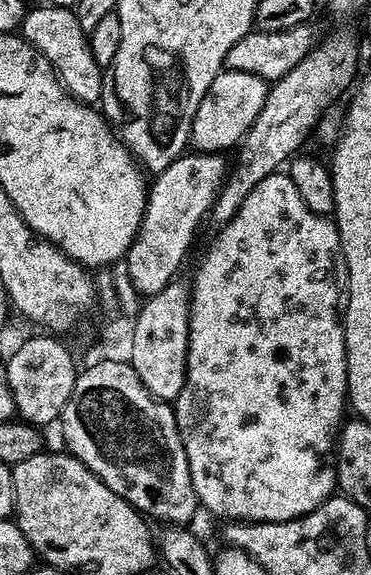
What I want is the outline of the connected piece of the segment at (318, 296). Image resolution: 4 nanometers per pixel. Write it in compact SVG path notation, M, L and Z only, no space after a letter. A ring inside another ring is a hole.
M278 173L278 174L275 174L275 175L268 175L268 176L267 176L267 177L263 177L263 181L259 181L259 185L255 185L255 189L251 189L251 193L247 193L247 197L246 197L246 198L245 198L245 200L244 200L244 201L243 201L243 205L239 205L239 211L238 211L238 212L237 212L237 213L235 213L235 217L231 217L231 221L230 221L230 222L229 222L229 223L227 223L227 224L224 224L224 226L222 226L222 227L221 227L221 228L220 228L220 230L218 230L218 231L221 231L221 232L219 232L219 233L218 233L218 235L217 235L217 236L215 236L215 237L214 237L214 239L213 239L213 240L211 240L211 241L210 241L210 243L209 243L209 248L207 248L207 249L206 249L206 251L205 251L205 252L203 252L203 253L202 253L202 255L201 255L201 260L199 260L199 261L198 261L198 263L197 263L197 272L195 272L195 273L194 273L194 275L193 275L193 283L192 283L192 282L191 282L191 298L190 298L190 301L189 301L189 352L188 352L188 353L187 353L187 369L186 369L186 370L185 370L185 384L184 384L184 385L183 385L183 389L182 389L182 390L181 390L181 392L180 392L180 393L179 393L179 397L178 397L178 398L177 398L177 399L176 399L176 401L175 401L175 410L176 410L176 412L177 412L177 428L178 428L178 429L179 429L179 433L180 433L180 434L181 434L181 440L182 440L182 441L183 441L183 449L184 449L184 450L185 450L185 452L186 452L186 453L187 453L187 457L188 457L188 458L189 458L189 465L190 465L190 467L192 467L192 468L194 468L194 469L196 469L196 470L197 470L197 472L196 472L196 475L195 475L195 482L196 482L196 485L197 485L197 490L198 490L198 493L197 493L197 502L198 502L198 504L201 504L201 505L203 505L203 507L204 507L204 510L205 510L205 507L206 507L206 509L207 509L207 510L209 510L209 511L210 511L210 513L211 513L211 514L213 514L213 515L218 515L218 517L219 517L219 518L221 518L221 521L229 521L229 520L233 520L233 521L244 521L244 522L247 522L247 523L282 523L282 522L283 522L283 521L291 521L291 520L292 520L292 519L294 519L294 518L295 518L295 517L303 517L303 516L304 516L304 515L306 515L306 514L307 514L307 513L311 513L311 512L312 512L312 511L314 511L314 510L315 510L315 509L316 509L316 507L318 507L318 506L319 506L319 505L323 505L323 501L327 501L327 500L328 500L328 499L329 499L329 496L330 496L330 495L332 495L332 494L334 494L334 491L335 491L335 488L336 488L336 487L337 487L337 468L336 468L336 466L335 466L335 459L334 459L334 456L333 456L333 454L334 454L334 451L335 451L335 442L336 442L336 440L337 440L337 432L338 432L338 431L340 431L340 430L341 430L341 425L342 425L342 422L343 422L343 420L344 420L344 419L345 419L345 418L346 418L346 415L345 415L345 407L346 407L346 411L347 411L347 396L348 396L348 393L349 393L349 386L348 386L348 385L347 385L347 357L346 357L346 356L345 356L345 352L344 352L344 350L345 350L345 328L344 328L344 326L343 326L343 315L342 315L342 312L341 312L341 311L340 311L340 310L339 310L339 304L340 304L340 303L341 303L341 302L342 302L342 299L343 299L343 284L344 284L344 283L345 283L345 282L346 282L346 279L347 279L347 276L346 276L346 273L345 273L345 258L344 258L344 257L343 257L343 253L342 253L342 252L341 252L341 238L340 238L340 237L339 237L339 233L338 233L338 232L337 232L337 225L336 225L336 222L334 222L334 220L333 220L333 219L332 219L332 218L330 218L330 216L328 216L328 215L316 215L316 213L314 213L314 211L312 211L312 210L311 210L311 209L307 209L307 205L306 205L306 204L305 204L305 203L304 203L304 201L303 201L303 197L299 197L299 189L295 189L295 181L291 181L291 177L290 177L290 176L289 176L289 175L288 175L288 174L287 174L287 173ZM236 447L238 447L238 449L239 449L239 450L241 450L241 451L245 451L245 455L246 455L246 459L245 459L245 467L246 467L246 471L245 471L245 475L246 475L246 477L247 477L247 478L249 478L249 479L245 479L245 480L243 480L243 481L242 481L242 483L241 483L241 479L240 479L240 477L239 477L239 476L237 476L237 459L236 459L236 457L235 457L235 456L233 456L233 450L235 450L235 449L236 449Z

